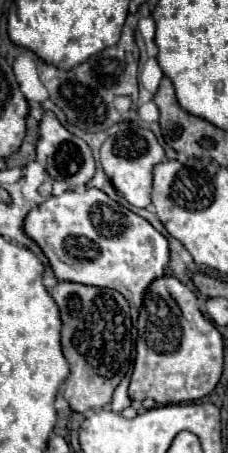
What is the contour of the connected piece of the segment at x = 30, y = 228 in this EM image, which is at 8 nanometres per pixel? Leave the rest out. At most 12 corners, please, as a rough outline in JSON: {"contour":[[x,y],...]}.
{"contour":[[97,188],[49,196],[23,230],[57,280],[119,290],[136,324],[169,244]]}

